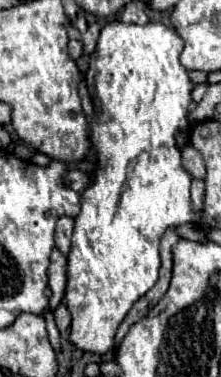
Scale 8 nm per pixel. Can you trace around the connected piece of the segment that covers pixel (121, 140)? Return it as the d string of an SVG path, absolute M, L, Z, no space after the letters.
M119 21L107 23L101 29L97 49L89 57L87 87L95 105L91 123L91 143L97 153L97 171L93 185L83 193L81 213L75 217L71 239L69 277L67 277L67 309L73 317L71 341L91 353L105 355L115 347L115 333L133 303L143 297L159 279L159 241L167 227L193 223L189 187L191 175L183 169L177 133L187 125L191 93L195 83L189 71L179 63L185 41L179 33L163 23L125 25Z

